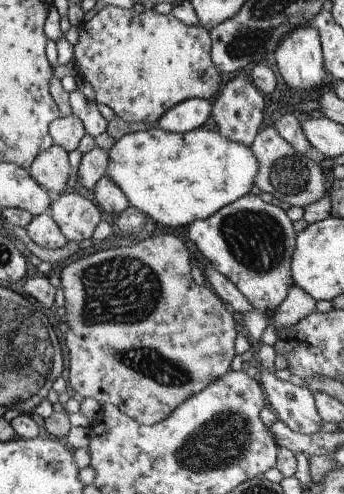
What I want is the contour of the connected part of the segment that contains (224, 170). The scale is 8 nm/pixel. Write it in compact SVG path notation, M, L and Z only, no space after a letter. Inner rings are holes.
M157 126L145 131L136 131L120 136L107 150L105 176L123 192L129 207L146 214L147 219L158 226L179 228L194 220L203 220L217 212L219 208L245 196L253 186L257 174L257 160L244 144L219 136L215 129L196 128L189 132L165 132Z

